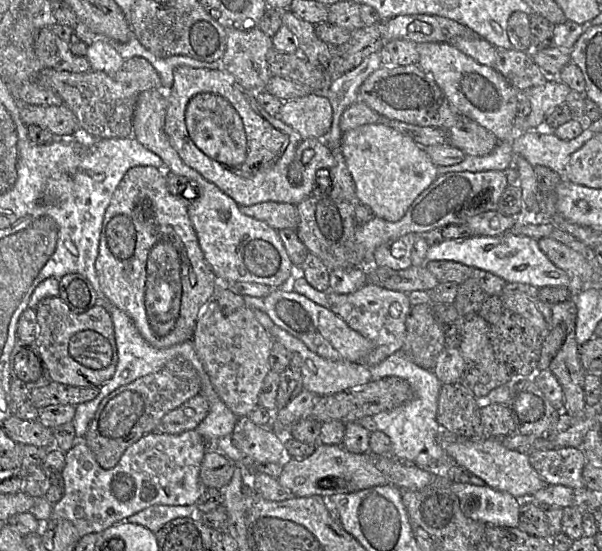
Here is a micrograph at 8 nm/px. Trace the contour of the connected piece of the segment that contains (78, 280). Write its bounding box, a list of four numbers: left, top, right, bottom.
[58,273,98,313]

